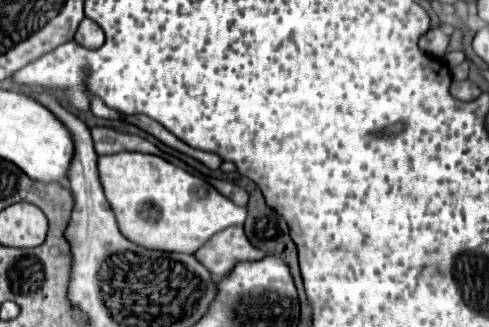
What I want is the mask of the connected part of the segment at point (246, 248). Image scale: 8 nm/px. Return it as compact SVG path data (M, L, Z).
M232 226L214 234L194 256L216 280L220 280L228 276L234 264L244 260L260 260L264 258L264 252L248 242L242 226Z

